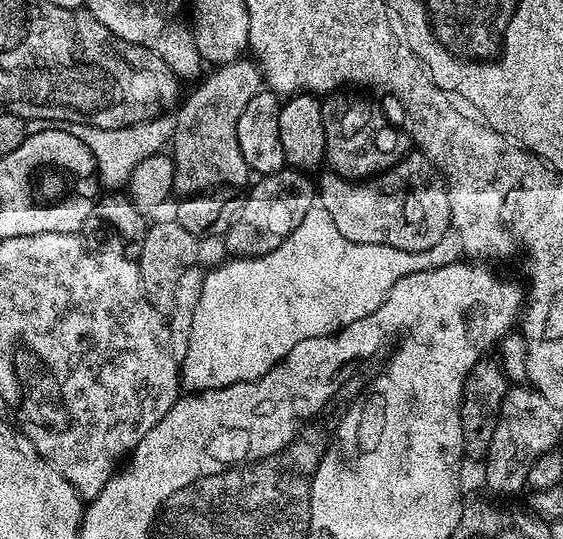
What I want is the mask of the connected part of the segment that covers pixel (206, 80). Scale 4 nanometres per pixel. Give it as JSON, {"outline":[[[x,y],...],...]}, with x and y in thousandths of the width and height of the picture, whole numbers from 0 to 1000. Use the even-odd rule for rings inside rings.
{"outline":[[[444,108],[419,109],[375,134],[380,134],[375,141],[361,139],[343,158],[345,173],[313,208],[306,262],[309,356],[325,365],[366,360],[389,345],[435,343],[448,327],[433,301],[433,286],[426,286],[426,263],[419,263],[419,226],[426,226],[426,212],[433,212],[433,197],[440,197],[442,186],[467,169],[465,134]]]}

